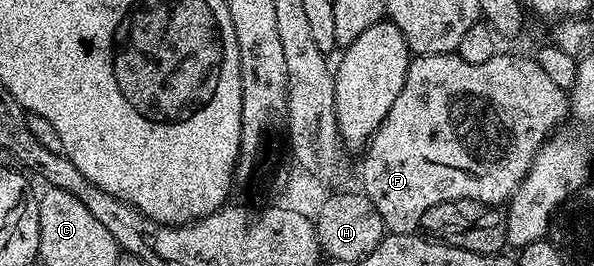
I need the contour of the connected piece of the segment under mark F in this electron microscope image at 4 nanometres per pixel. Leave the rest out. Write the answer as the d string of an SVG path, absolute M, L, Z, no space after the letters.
M455 53L450 55L417 55L409 62L406 73L406 85L402 85L402 93L390 105L390 113L386 117L371 139L368 146L363 148L364 164L360 167L360 179L364 182L363 194L378 209L384 222L384 230L394 234L410 234L423 224L425 215L431 207L438 207L441 203L452 203L456 199L473 199L479 203L489 205L504 205L520 188L521 181L526 177L532 165L532 156L540 150L541 143L549 138L550 133L557 130L556 123L560 123L570 115L570 99L565 88L554 85L550 76L536 64L535 58L523 59L520 55L504 55L498 53L490 57L490 61L482 61L482 65L470 65L470 61L462 61L462 57Z

